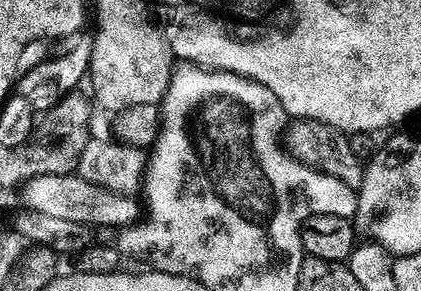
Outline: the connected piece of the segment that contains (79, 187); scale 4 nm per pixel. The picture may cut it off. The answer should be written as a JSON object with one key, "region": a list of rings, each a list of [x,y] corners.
{"region":[[[75,172],[29,177],[21,185],[24,186],[20,189],[20,201],[26,208],[34,209],[38,215],[48,214],[56,219],[72,221],[76,227],[101,225],[104,229],[116,231],[125,225],[133,224],[142,213],[135,196],[103,189]]]}

